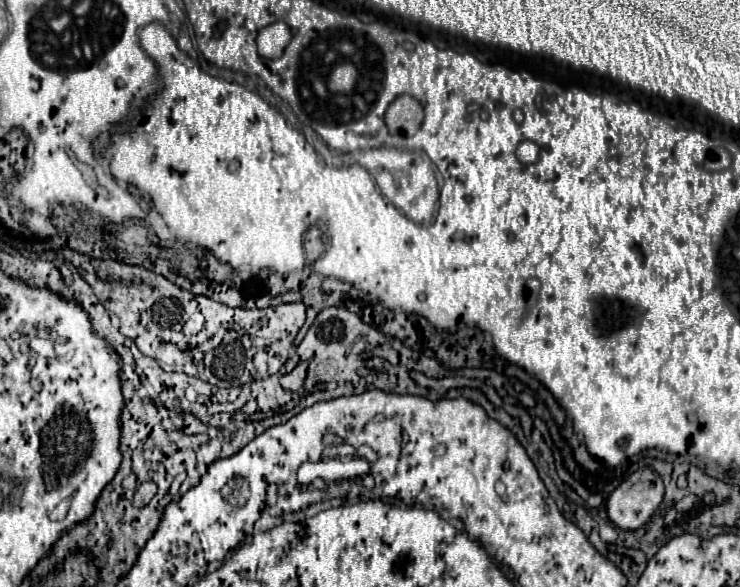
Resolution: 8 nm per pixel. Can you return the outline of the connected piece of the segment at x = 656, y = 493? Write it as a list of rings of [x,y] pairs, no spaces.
[[[640,468],[626,478],[608,498],[608,518],[622,530],[642,528],[658,510],[664,498],[664,484],[652,468]]]

